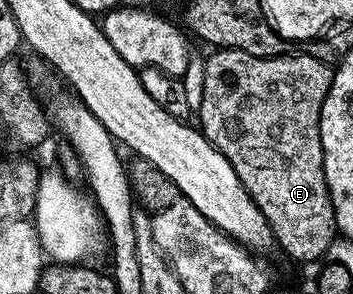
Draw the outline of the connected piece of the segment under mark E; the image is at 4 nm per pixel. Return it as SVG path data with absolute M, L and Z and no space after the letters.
M219 49L213 54L216 55L207 55L205 59L205 87L201 105L197 108L197 115L199 115L198 126L206 139L229 161L229 165L233 165L241 185L245 185L249 197L253 197L253 201L261 209L261 213L265 213L265 221L269 221L271 231L275 234L277 247L280 247L289 258L296 259L299 263L311 263L314 259L322 260L326 256L328 249L330 249L331 243L337 239L335 214L333 213L333 205L331 204L329 189L325 181L321 129L319 128L323 102L331 88L332 68L321 60L304 53L298 53L298 55L288 53L270 59L262 59L261 57L250 56L249 53L228 49Z

